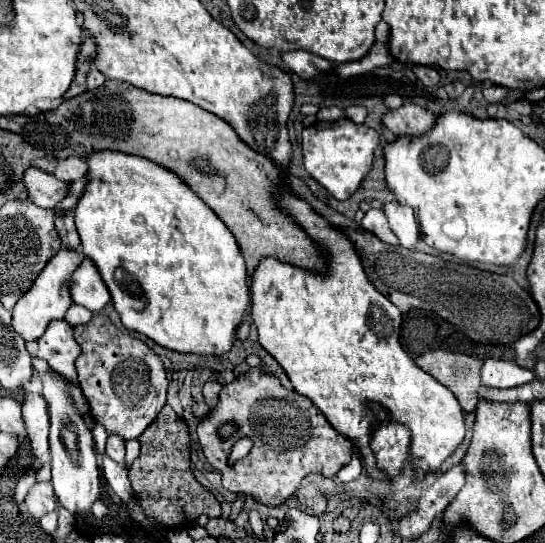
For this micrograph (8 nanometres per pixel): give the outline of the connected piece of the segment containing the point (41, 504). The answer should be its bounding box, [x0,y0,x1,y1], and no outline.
[25,483,57,519]

